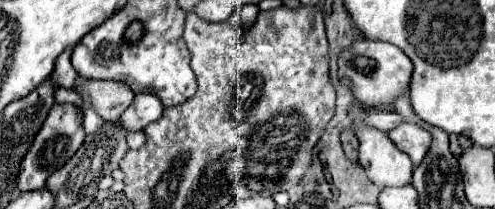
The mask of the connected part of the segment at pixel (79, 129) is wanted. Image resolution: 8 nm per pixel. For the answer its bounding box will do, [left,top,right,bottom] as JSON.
[16,103,84,193]

